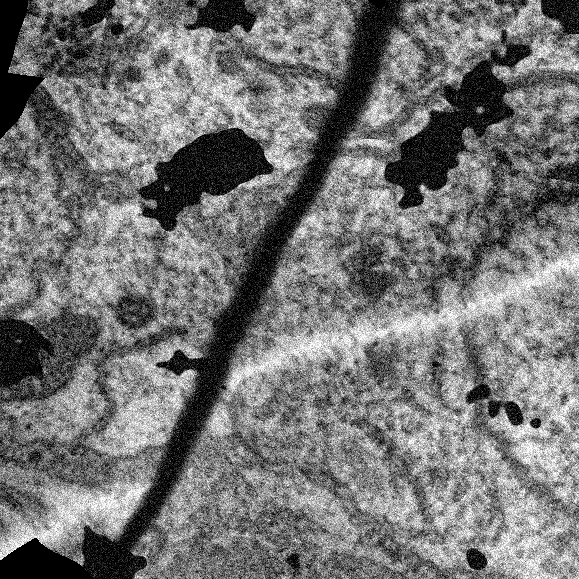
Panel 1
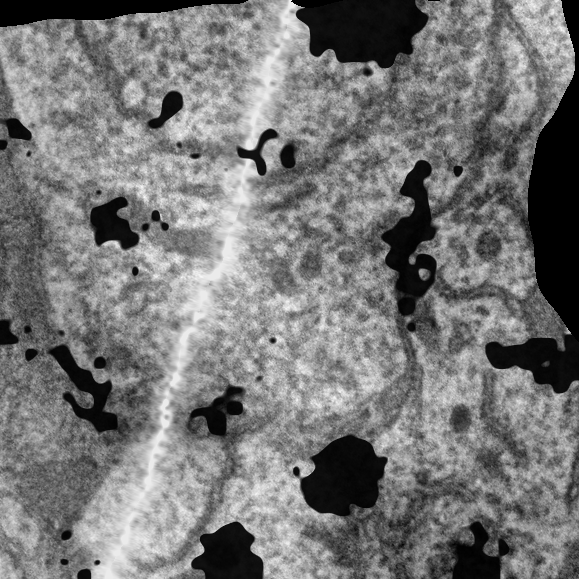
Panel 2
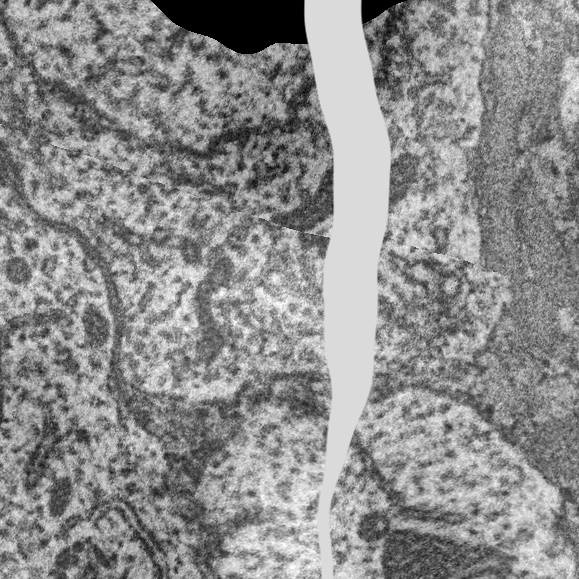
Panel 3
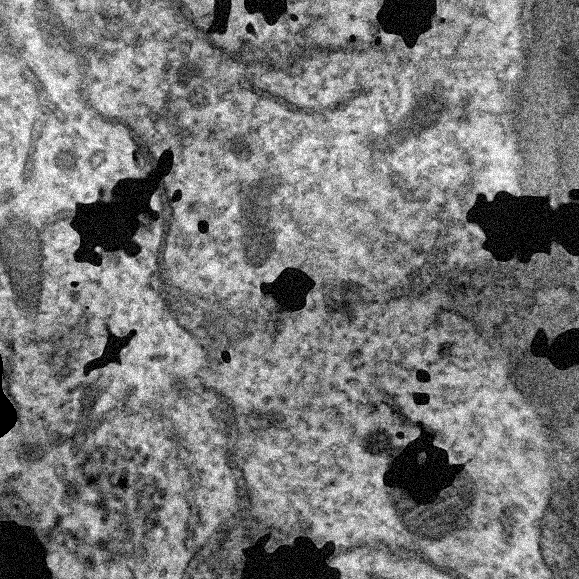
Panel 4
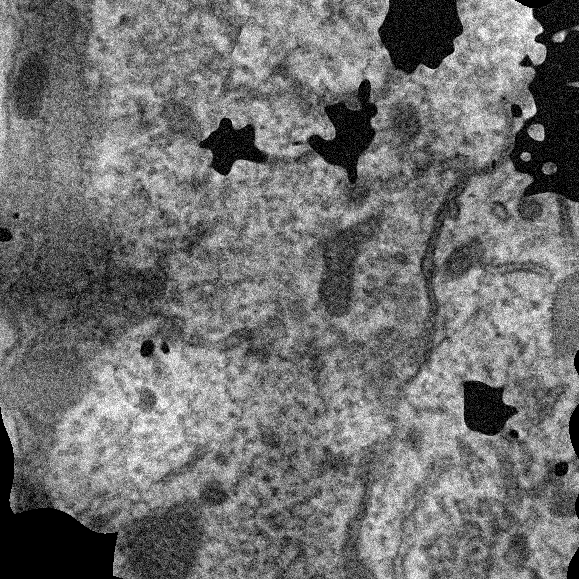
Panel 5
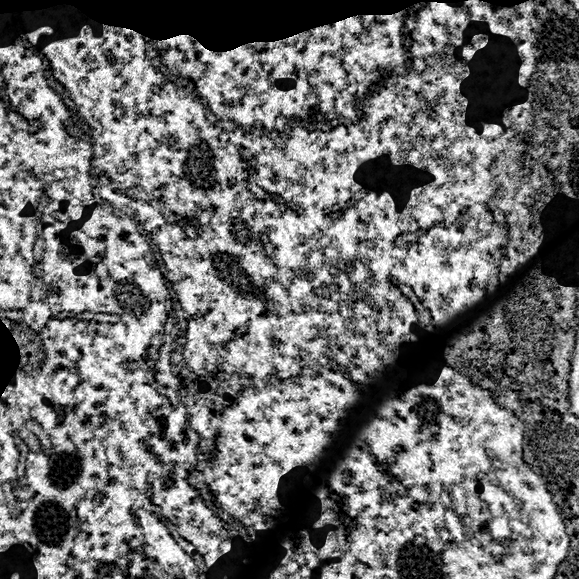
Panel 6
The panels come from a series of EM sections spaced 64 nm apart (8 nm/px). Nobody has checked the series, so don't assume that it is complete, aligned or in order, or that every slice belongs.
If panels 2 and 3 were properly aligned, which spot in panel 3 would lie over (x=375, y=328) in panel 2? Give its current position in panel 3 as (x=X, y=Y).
(x=143, y=332)

